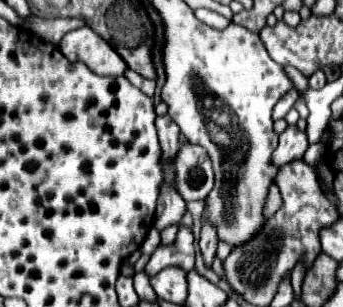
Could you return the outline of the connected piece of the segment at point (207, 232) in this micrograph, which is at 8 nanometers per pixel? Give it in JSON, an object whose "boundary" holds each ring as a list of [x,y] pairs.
{"boundary":[[[205,221],[203,229],[201,229],[201,241],[199,241],[205,265],[213,263],[213,257],[215,257],[215,251],[217,251],[217,241],[219,241],[219,237],[217,237],[215,227],[209,221]]]}

